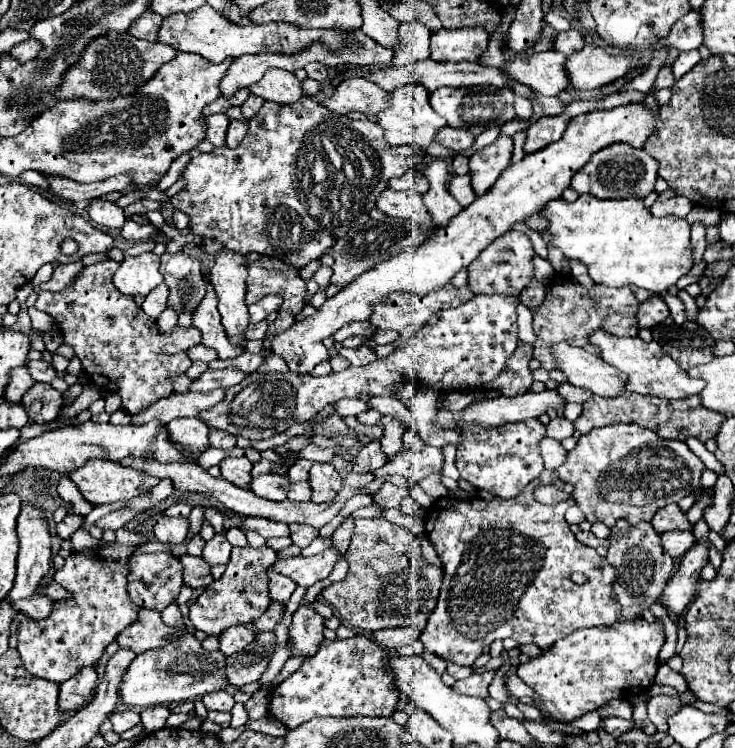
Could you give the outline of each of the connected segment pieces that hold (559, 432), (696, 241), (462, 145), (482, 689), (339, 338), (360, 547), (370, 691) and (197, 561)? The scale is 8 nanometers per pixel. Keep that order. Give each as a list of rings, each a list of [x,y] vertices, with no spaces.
[[[556,416],[550,420],[550,424],[546,426],[546,436],[552,436],[556,440],[564,440],[570,438],[574,434],[574,424],[564,418],[564,416]]]
[[[694,224],[691,228],[691,248],[693,251],[693,263],[697,264],[702,261],[703,254],[706,250],[706,240],[704,240],[704,226],[702,224]]]
[[[446,126],[446,128],[442,128],[442,132],[438,132],[438,142],[446,148],[456,150],[456,152],[468,150],[474,144],[474,140],[476,140],[476,136],[466,128]]]
[[[494,670],[474,672],[474,674],[470,674],[464,680],[456,680],[456,684],[452,688],[454,688],[454,692],[460,692],[460,694],[470,694],[470,696],[486,698],[488,696],[488,686],[490,686],[494,676],[496,676]]]
[[[352,322],[352,324],[345,325],[336,334],[334,340],[336,342],[344,342],[348,336],[370,336],[376,332],[376,326],[370,322]]]
[[[360,518],[356,520],[346,560],[350,564],[346,578],[324,588],[324,602],[330,604],[348,626],[360,632],[396,626],[426,628],[426,620],[438,600],[442,570],[422,558],[416,536],[384,518]]]
[[[358,634],[350,640],[324,640],[314,656],[310,656],[292,676],[272,690],[270,714],[278,718],[286,728],[296,728],[316,716],[392,716],[398,702],[398,688],[394,686],[394,674],[390,668],[390,654],[382,650],[374,640]]]
[[[184,554],[180,558],[182,566],[184,566],[184,584],[192,586],[192,588],[206,588],[214,582],[212,574],[210,574],[210,564],[206,564],[206,560],[202,556],[190,556]]]

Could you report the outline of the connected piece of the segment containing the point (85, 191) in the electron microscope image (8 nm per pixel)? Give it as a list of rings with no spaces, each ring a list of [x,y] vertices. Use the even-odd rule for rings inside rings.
[[[42,174],[42,178],[48,182],[50,192],[54,192],[56,196],[68,200],[68,202],[76,202],[76,200],[90,200],[90,198],[100,198],[104,194],[110,192],[120,192],[128,186],[136,186],[134,180],[130,180],[130,176],[120,174],[102,182],[92,182],[92,184],[80,184],[62,176],[52,176],[52,174]]]

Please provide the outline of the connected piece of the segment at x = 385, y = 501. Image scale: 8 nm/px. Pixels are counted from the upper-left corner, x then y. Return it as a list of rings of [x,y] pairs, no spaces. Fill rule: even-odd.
[[[384,482],[382,488],[374,494],[374,502],[386,508],[400,508],[400,502],[410,494],[410,488],[398,488],[392,482]]]

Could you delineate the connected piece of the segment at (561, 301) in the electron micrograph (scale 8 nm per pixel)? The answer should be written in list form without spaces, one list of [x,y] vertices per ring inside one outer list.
[[[560,278],[560,282],[552,284],[546,296],[546,302],[538,308],[532,310],[534,314],[534,334],[536,334],[536,344],[534,344],[534,358],[540,360],[542,368],[552,370],[554,368],[554,360],[550,360],[550,350],[548,346],[554,342],[568,342],[570,346],[582,346],[588,352],[594,352],[594,346],[590,342],[586,342],[586,336],[590,332],[594,332],[594,328],[606,328],[606,332],[614,332],[616,336],[638,336],[638,322],[636,322],[636,310],[638,308],[638,300],[634,298],[634,294],[630,292],[628,286],[622,288],[608,288],[608,286],[594,286],[592,290],[582,288],[578,282],[574,282],[572,278]]]

